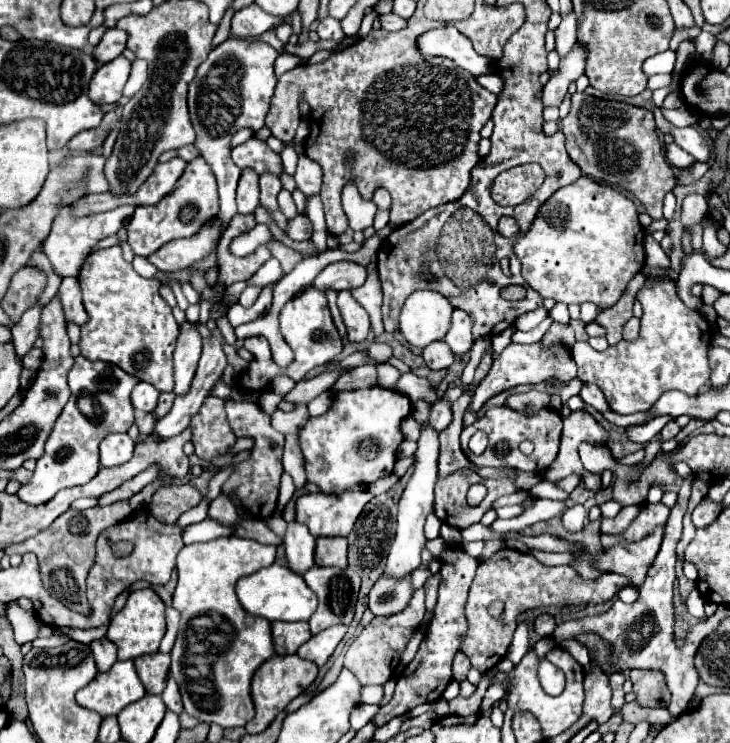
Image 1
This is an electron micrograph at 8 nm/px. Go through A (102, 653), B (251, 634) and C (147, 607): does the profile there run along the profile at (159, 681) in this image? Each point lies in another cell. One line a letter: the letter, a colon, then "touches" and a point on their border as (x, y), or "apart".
A: apart
B: touches (170, 664)
C: touches (145, 654)

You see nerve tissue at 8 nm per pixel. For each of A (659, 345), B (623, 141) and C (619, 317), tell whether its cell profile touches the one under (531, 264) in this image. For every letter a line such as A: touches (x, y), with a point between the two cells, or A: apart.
A: touches (644, 248)
B: touches (605, 184)
C: touches (622, 293)

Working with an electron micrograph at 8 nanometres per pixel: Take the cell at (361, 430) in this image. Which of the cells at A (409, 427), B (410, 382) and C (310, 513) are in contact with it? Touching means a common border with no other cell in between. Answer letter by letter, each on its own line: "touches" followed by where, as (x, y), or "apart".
A: touches (401, 428)
B: touches (403, 394)
C: touches (340, 493)

